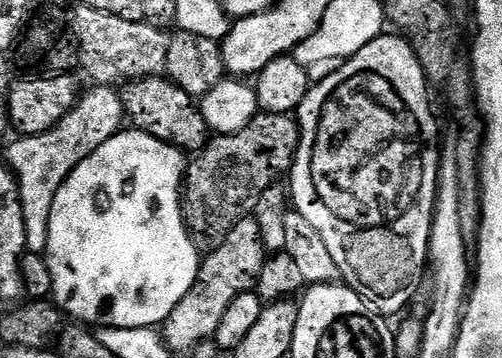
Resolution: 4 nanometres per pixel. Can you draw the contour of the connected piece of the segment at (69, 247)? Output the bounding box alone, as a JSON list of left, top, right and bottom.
[46,131,202,329]

